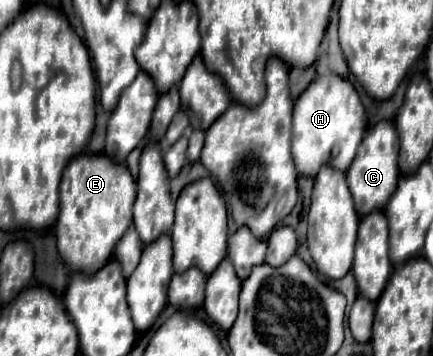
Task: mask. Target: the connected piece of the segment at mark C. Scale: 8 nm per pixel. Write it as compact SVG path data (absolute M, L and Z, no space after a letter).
M382 120L374 126L370 126L360 142L358 154L354 156L350 168L346 170L348 178L348 188L354 196L356 212L360 216L366 216L372 210L382 210L384 204L388 202L388 196L392 196L398 180L398 136L396 128L390 120Z

